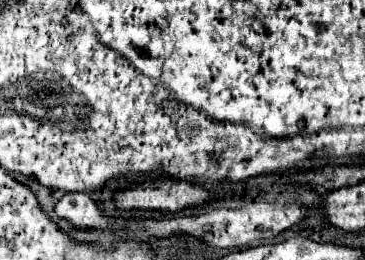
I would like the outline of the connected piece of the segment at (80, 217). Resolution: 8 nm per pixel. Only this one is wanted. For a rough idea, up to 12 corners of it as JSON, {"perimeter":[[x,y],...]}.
{"perimeter":[[65,193],[55,211],[75,227],[117,221],[85,193]]}

